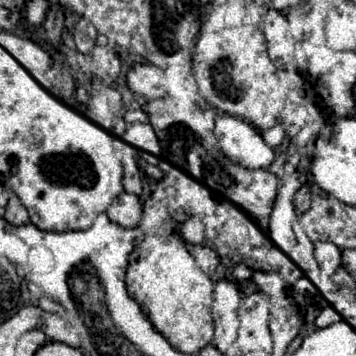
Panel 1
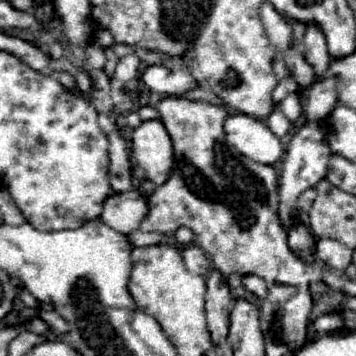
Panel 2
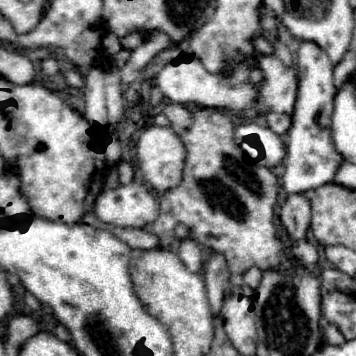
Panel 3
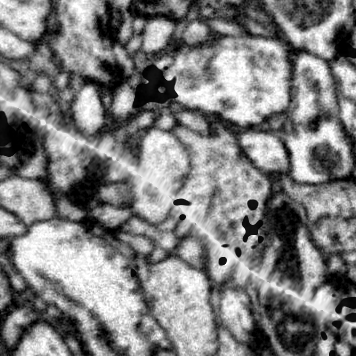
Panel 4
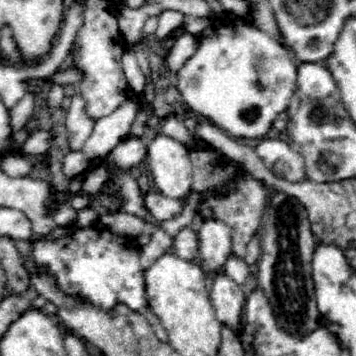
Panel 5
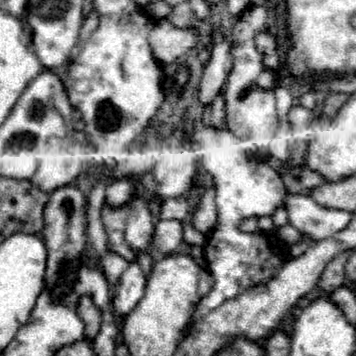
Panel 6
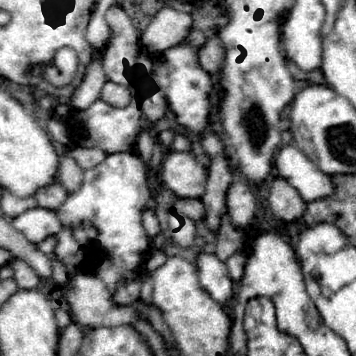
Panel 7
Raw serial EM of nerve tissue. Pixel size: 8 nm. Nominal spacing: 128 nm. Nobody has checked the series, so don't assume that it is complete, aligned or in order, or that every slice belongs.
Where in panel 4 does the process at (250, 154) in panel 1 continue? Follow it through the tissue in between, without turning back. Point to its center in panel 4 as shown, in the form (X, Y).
(262, 147)

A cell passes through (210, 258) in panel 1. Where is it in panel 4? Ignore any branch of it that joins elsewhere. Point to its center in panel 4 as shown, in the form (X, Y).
(191, 251)

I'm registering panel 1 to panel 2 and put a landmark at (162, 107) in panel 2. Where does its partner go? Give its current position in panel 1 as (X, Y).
(156, 113)

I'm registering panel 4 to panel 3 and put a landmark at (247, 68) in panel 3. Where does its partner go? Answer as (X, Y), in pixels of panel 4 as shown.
(244, 66)

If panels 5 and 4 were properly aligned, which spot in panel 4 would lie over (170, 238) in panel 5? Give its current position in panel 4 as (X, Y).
(173, 240)

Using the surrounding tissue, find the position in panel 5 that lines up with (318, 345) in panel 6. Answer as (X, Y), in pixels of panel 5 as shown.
(32, 345)

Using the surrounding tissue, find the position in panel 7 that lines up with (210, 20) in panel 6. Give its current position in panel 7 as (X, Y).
(150, 20)

